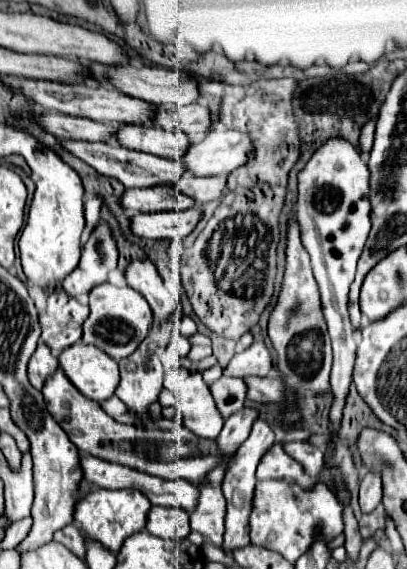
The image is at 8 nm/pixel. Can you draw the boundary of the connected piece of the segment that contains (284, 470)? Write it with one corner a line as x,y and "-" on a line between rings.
274,444
260,460
258,470
256,470
256,478
258,480
268,480
268,478
290,478
296,480
296,484
300,484
302,488
312,488
314,482
318,482
318,478
310,478
302,472
302,466
298,466
298,462
294,462
280,444

